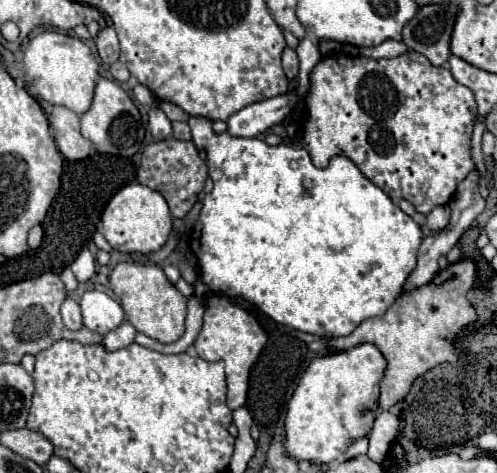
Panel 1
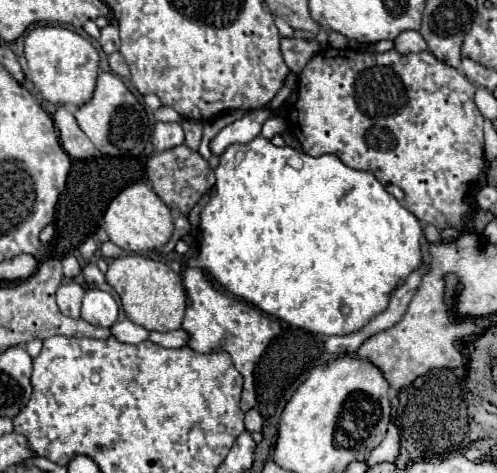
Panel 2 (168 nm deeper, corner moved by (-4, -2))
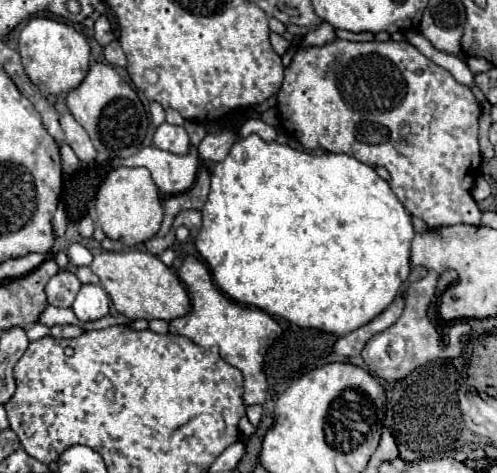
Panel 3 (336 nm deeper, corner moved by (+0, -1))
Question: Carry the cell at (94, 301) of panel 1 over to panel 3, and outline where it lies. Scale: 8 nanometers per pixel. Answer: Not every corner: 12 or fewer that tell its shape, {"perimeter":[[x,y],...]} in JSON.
{"perimeter":[[83,285],[71,309],[79,321],[109,313],[101,285]]}

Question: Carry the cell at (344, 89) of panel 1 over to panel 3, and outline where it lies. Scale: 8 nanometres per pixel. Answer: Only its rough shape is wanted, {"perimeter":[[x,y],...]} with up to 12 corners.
{"perimeter":[[411,43],[299,49],[305,149],[391,173],[431,229],[479,225],[481,105]]}

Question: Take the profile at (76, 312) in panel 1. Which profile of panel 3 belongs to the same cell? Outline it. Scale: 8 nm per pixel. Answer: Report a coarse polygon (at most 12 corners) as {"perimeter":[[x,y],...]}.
{"perimeter":[[59,271],[45,285],[47,303],[67,309],[81,289],[73,271]]}

